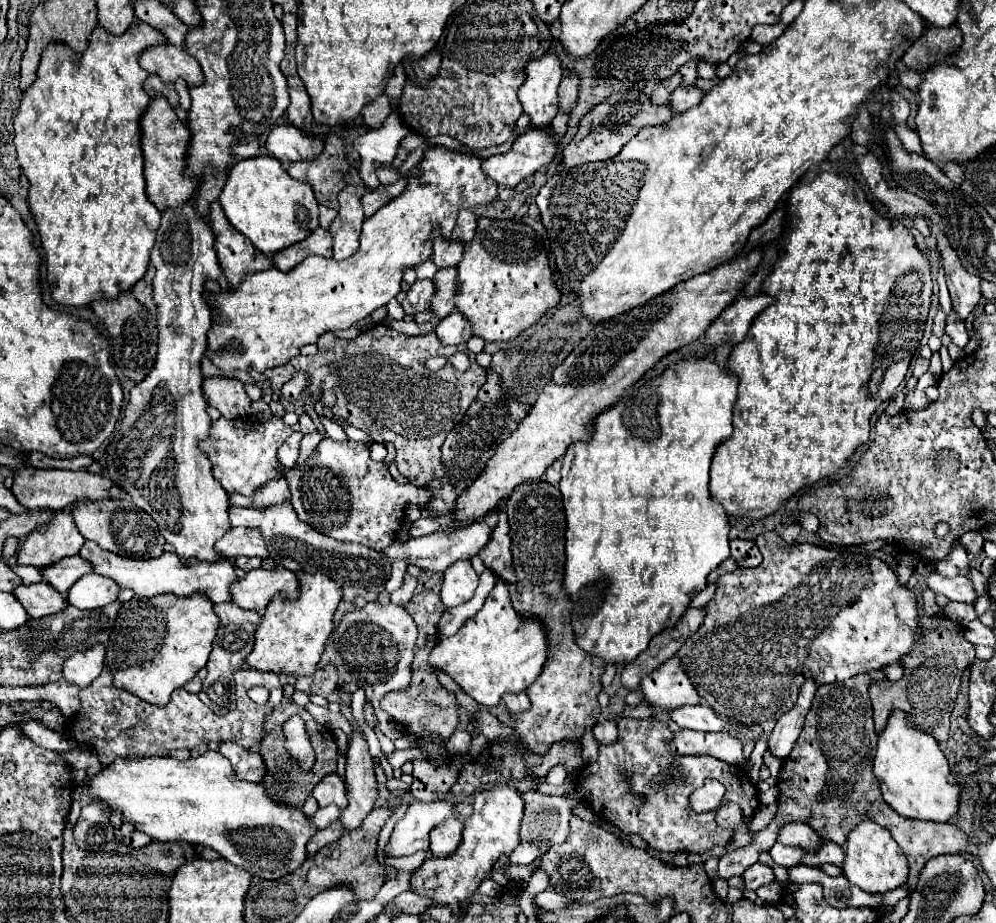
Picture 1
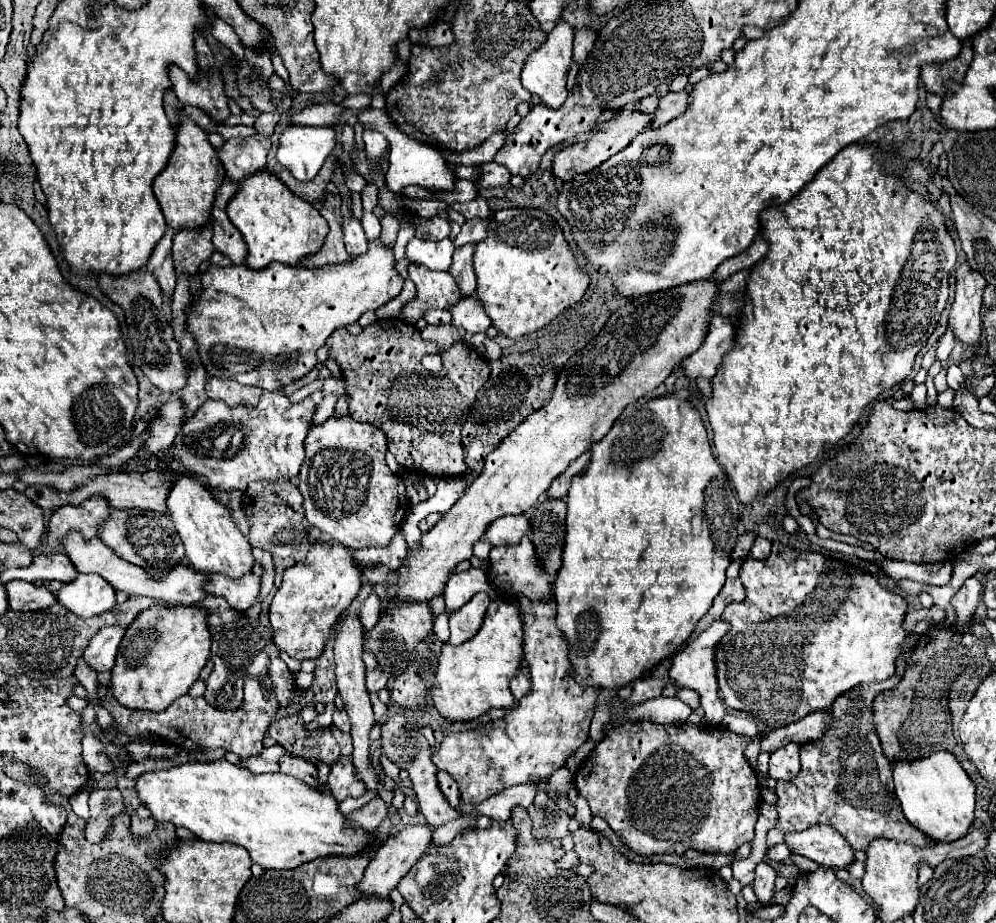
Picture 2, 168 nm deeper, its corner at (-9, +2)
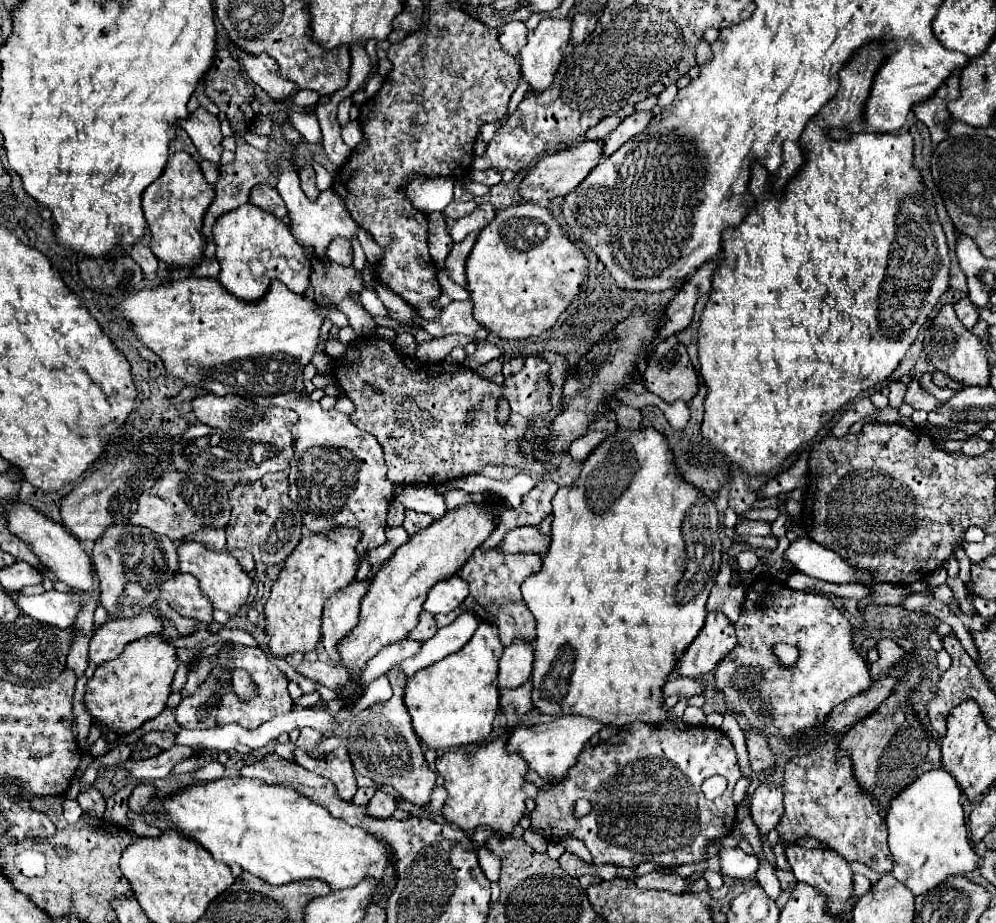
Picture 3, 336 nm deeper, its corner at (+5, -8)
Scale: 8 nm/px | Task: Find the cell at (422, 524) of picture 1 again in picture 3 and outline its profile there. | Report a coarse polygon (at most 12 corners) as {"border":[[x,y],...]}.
{"border":[[406,510],[402,526],[408,534],[430,526],[434,518]]}

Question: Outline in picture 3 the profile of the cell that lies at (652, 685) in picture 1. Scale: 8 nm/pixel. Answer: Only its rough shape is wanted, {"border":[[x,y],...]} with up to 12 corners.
{"border":[[710,612],[678,662],[700,678],[736,646],[734,624]]}

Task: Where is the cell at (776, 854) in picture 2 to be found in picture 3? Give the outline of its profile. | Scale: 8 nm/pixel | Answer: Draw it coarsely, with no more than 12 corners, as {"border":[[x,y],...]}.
{"border":[[722,848],[724,878],[750,878],[758,858],[740,848]]}

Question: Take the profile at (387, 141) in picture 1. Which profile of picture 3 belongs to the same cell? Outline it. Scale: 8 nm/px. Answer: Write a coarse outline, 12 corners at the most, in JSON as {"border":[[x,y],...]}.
{"border":[[356,120],[342,128],[342,140],[348,148],[358,146],[362,130]]}

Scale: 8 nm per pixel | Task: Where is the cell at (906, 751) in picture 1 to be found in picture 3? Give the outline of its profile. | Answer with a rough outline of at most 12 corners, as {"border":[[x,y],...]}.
{"border":[[924,772],[888,808],[914,896],[980,862],[956,780]]}

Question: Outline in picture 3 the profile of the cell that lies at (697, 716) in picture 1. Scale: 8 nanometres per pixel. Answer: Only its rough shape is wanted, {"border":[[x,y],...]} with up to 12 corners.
{"border":[[584,716],[518,726],[508,754],[520,754],[546,782],[560,782],[592,734]]}

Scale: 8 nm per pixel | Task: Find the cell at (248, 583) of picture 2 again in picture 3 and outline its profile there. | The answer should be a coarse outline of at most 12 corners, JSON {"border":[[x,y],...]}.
{"border":[[174,574],[160,600],[180,616],[212,622],[212,604],[192,574]]}

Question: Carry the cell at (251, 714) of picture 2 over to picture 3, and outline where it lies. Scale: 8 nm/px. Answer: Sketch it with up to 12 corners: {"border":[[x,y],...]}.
{"border":[[244,670],[232,674],[232,688],[242,700],[256,692],[254,682]]}

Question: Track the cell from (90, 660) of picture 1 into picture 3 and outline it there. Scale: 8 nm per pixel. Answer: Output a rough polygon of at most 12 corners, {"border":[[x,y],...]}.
{"border":[[156,614],[108,620],[94,630],[90,660],[116,658],[128,642],[164,632]]}

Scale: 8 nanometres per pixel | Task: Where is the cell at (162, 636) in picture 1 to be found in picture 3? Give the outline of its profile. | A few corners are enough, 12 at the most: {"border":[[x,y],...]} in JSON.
{"border":[[130,642],[96,668],[84,704],[94,722],[130,734],[170,696],[176,648]]}

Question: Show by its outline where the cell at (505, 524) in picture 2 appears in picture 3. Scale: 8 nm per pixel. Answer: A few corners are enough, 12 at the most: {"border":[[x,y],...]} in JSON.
{"border":[[536,526],[510,530],[496,548],[544,554],[550,538]]}

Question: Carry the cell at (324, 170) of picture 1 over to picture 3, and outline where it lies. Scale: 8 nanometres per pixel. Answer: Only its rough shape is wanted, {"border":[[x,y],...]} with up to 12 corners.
{"border":[[256,186],[250,202],[276,218],[286,216],[286,206],[276,188]]}

